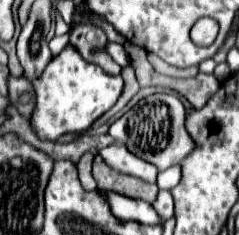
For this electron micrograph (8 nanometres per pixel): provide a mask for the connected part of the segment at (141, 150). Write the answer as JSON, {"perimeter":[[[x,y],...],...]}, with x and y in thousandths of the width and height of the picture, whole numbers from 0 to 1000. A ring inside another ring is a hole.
{"perimeter":[[[661,396],[594,421],[577,447],[527,472],[527,489],[477,515],[460,540],[460,574],[485,600],[527,600],[527,626],[544,651],[686,728],[720,702],[745,702],[820,634],[820,600],[803,600],[770,523],[778,523],[778,472],[762,430],[728,404]]]}

